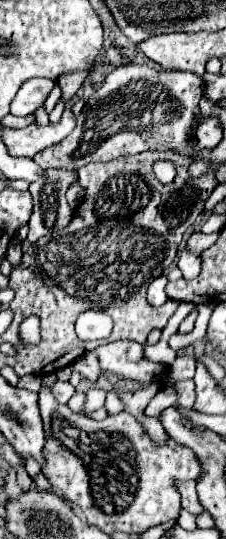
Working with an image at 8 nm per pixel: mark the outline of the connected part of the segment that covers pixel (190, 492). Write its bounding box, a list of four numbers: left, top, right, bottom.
[179,482,203,514]

